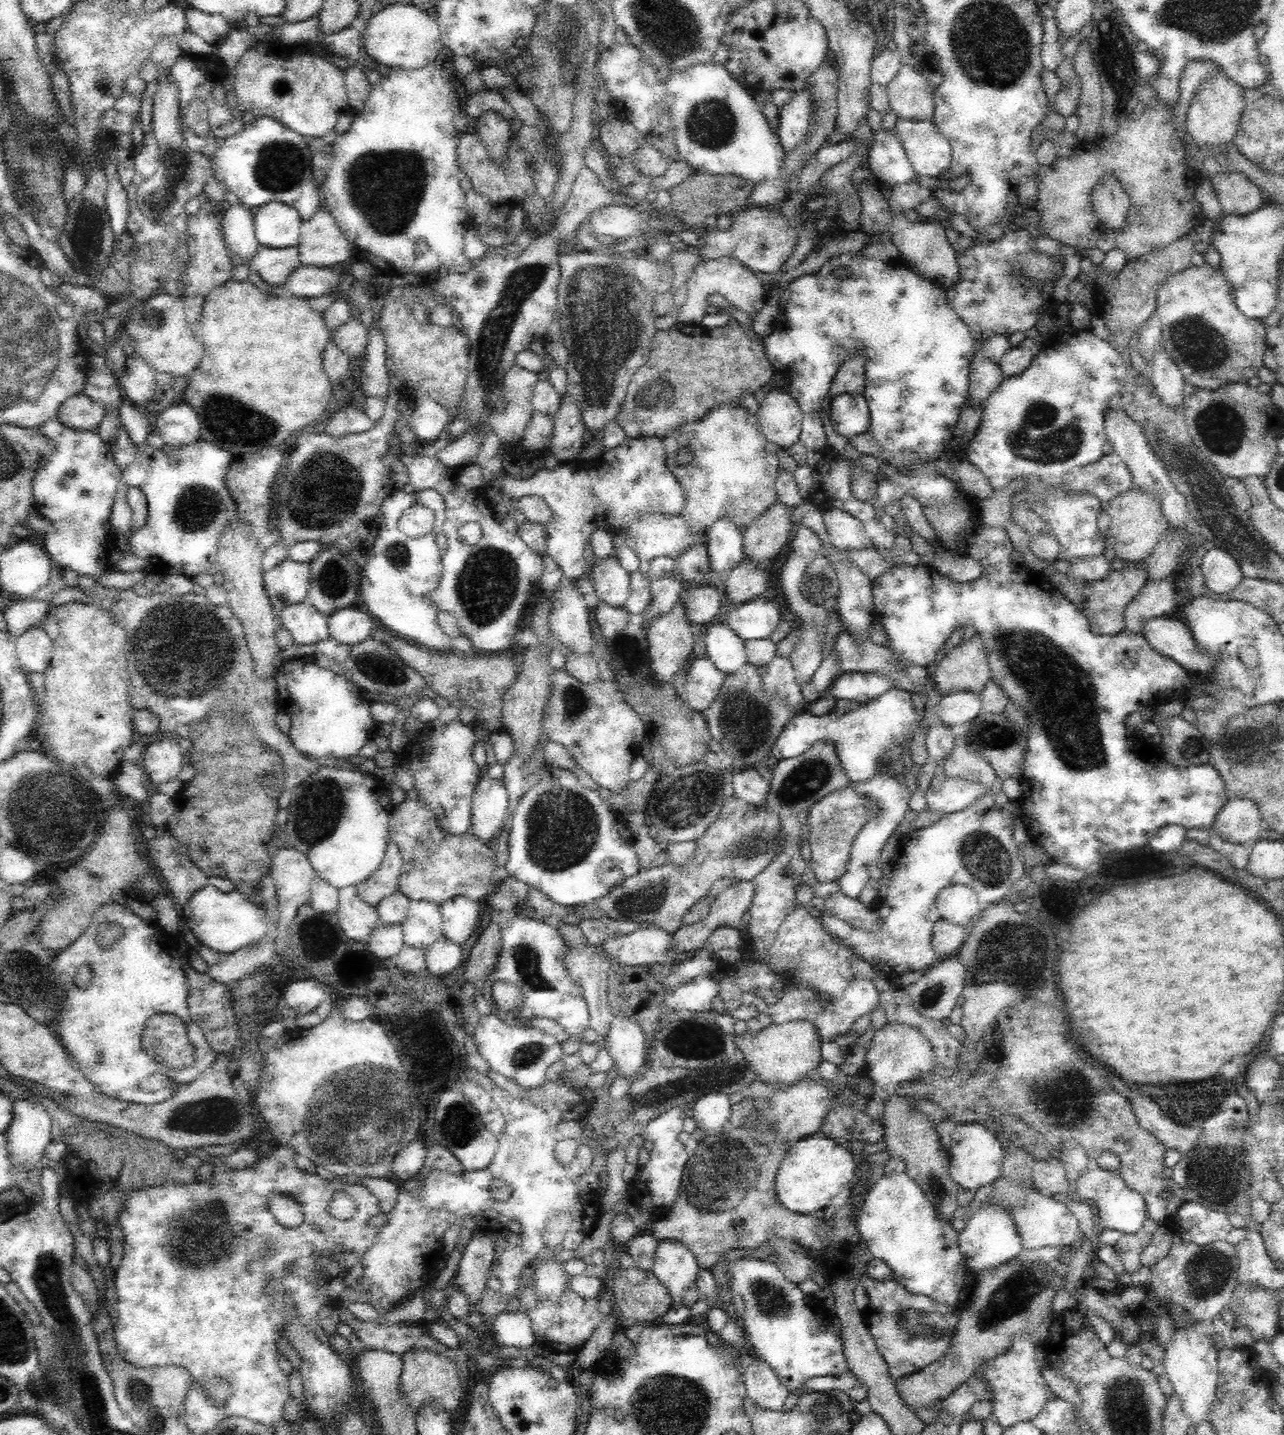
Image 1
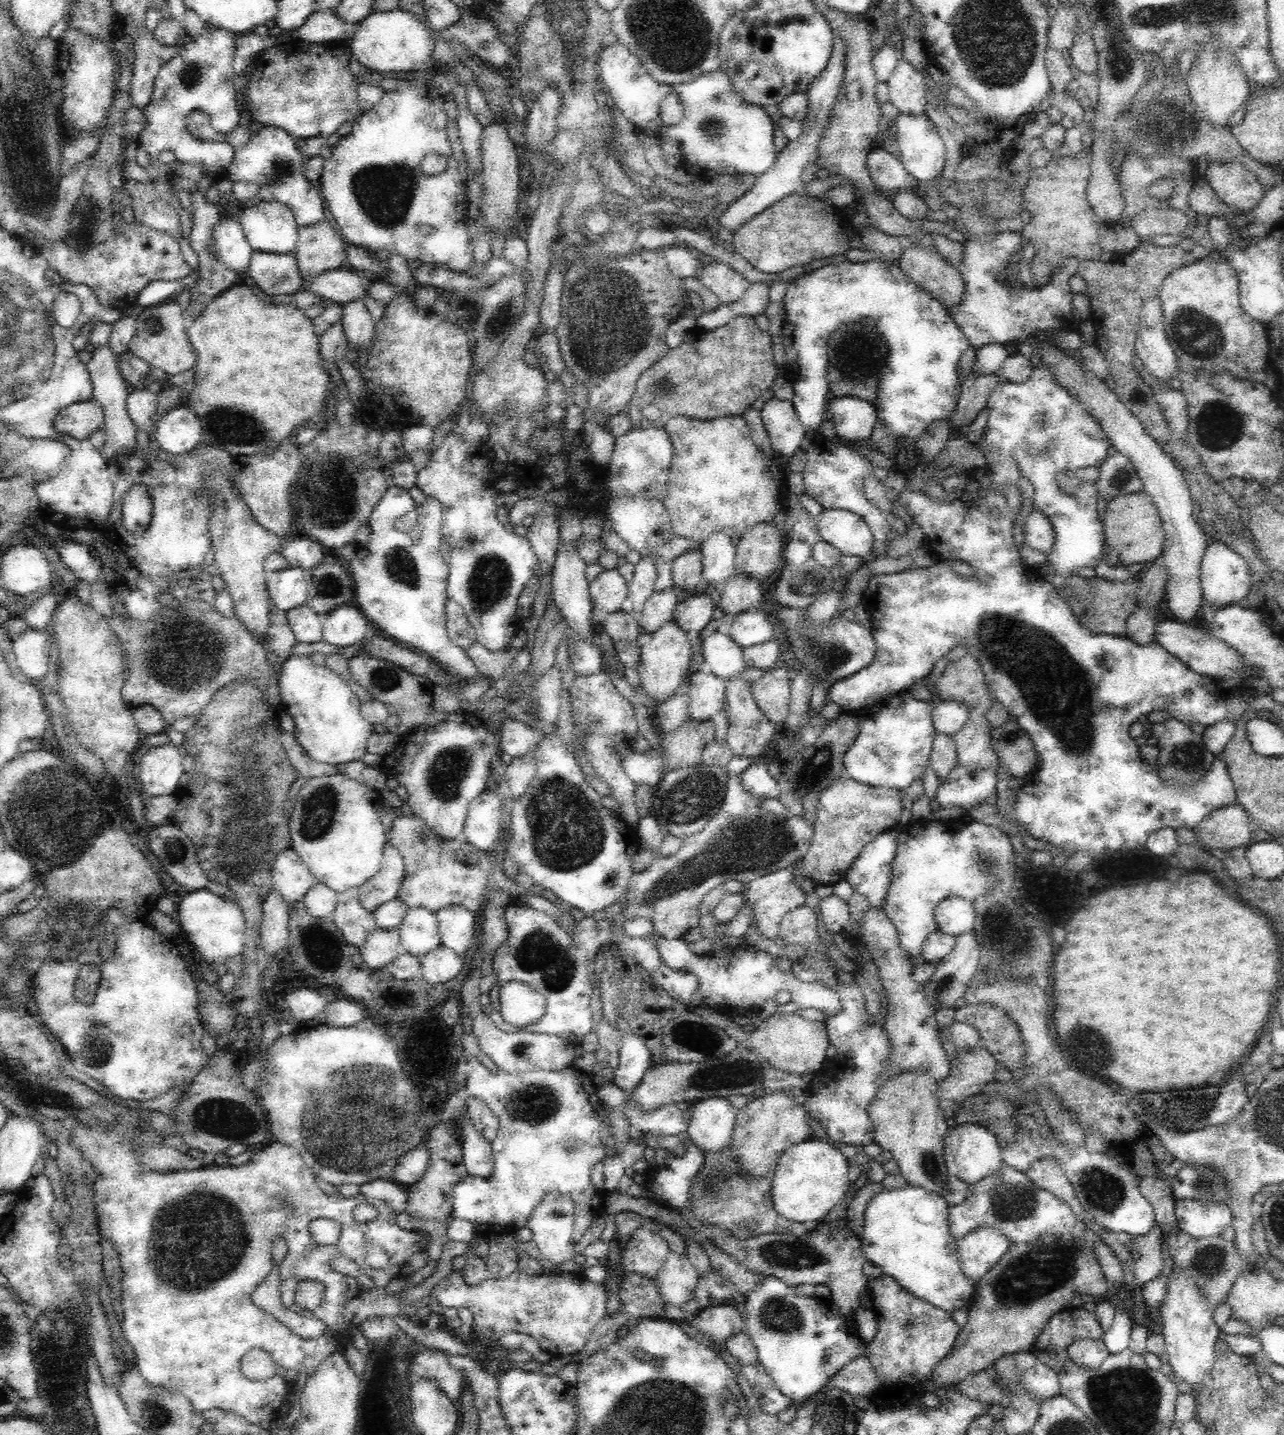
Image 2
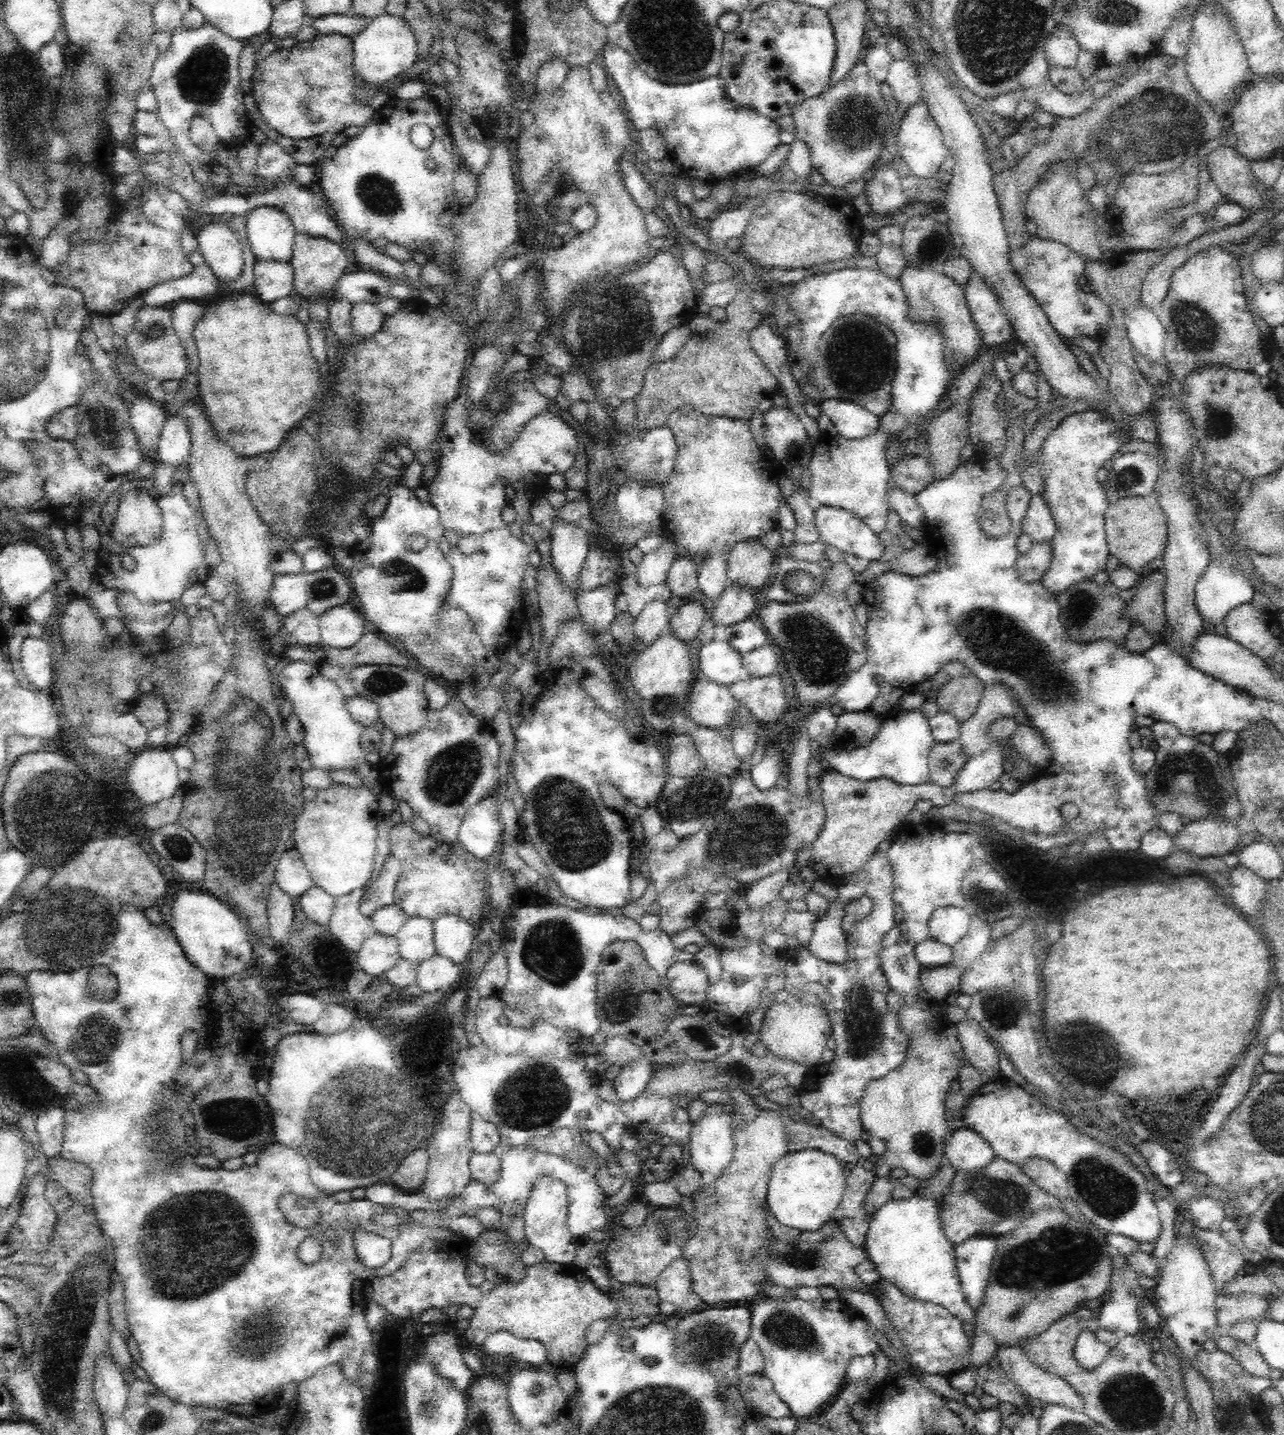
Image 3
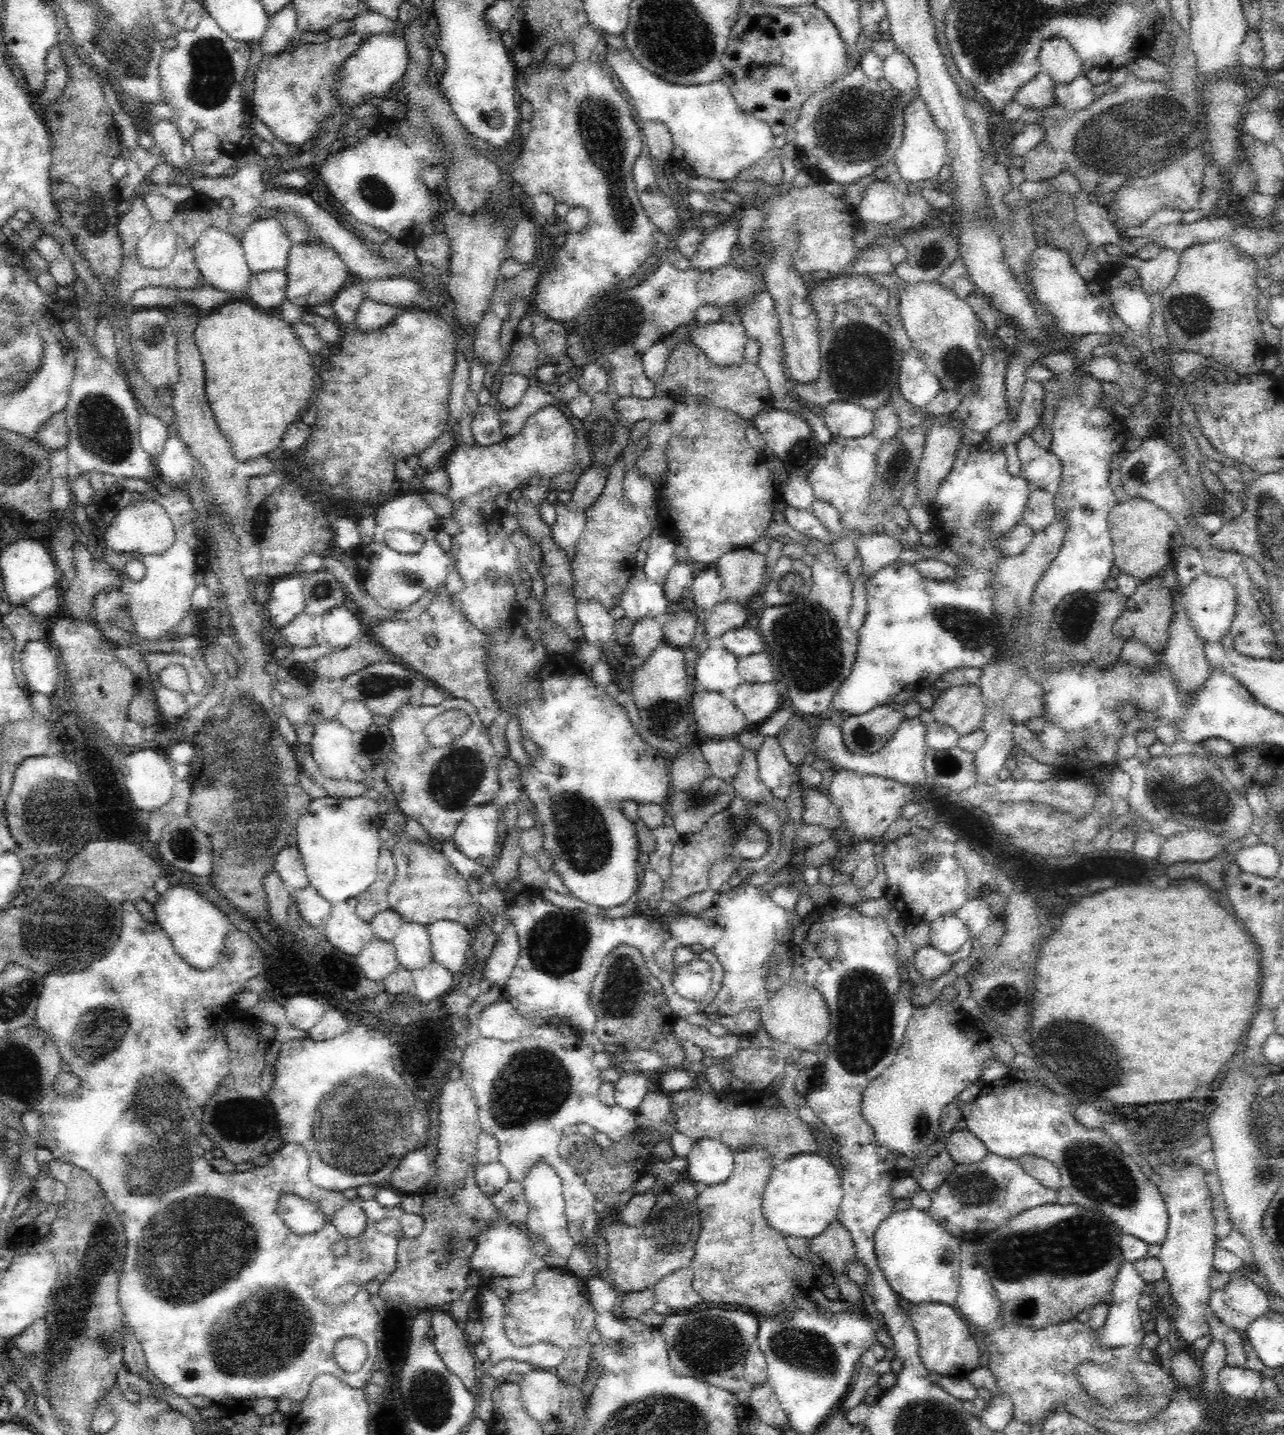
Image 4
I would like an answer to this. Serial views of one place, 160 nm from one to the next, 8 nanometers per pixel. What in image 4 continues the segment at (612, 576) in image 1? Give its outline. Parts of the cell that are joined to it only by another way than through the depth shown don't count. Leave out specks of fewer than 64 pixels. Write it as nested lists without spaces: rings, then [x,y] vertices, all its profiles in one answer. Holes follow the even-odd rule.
[[[577,599],[576,616],[582,628],[582,639],[602,649],[615,631],[615,620],[610,611],[596,600]]]

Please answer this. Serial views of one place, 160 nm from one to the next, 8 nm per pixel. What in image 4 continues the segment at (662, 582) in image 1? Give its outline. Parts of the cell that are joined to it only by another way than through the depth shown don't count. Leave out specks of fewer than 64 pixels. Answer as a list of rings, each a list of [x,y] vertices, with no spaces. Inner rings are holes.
[[[644,617],[635,621],[629,635],[634,654],[644,661],[656,650],[657,646],[664,643],[662,626],[654,617]]]

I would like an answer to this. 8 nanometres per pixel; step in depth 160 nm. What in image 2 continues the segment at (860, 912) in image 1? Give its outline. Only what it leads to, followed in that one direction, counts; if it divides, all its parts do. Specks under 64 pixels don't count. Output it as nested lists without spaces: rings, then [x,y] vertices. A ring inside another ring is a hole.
[[[870,908],[870,912],[864,914],[862,918],[860,933],[878,969],[882,987],[887,993],[887,1006],[883,1010],[885,1016],[883,1027],[894,1049],[889,1063],[892,1068],[891,1074],[927,1066],[927,1070],[936,1080],[946,1078],[952,1063],[940,1041],[940,1027],[934,1017],[937,1008],[926,1000],[922,984],[914,981],[913,970],[916,965],[902,949],[896,928],[886,914]]]

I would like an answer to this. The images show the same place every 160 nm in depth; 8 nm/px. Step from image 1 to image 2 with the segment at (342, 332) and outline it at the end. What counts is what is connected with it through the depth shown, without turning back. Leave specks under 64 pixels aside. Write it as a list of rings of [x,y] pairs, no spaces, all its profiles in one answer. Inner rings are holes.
[[[363,298],[342,306],[341,323],[350,344],[369,346],[373,342],[376,323],[370,317]]]

